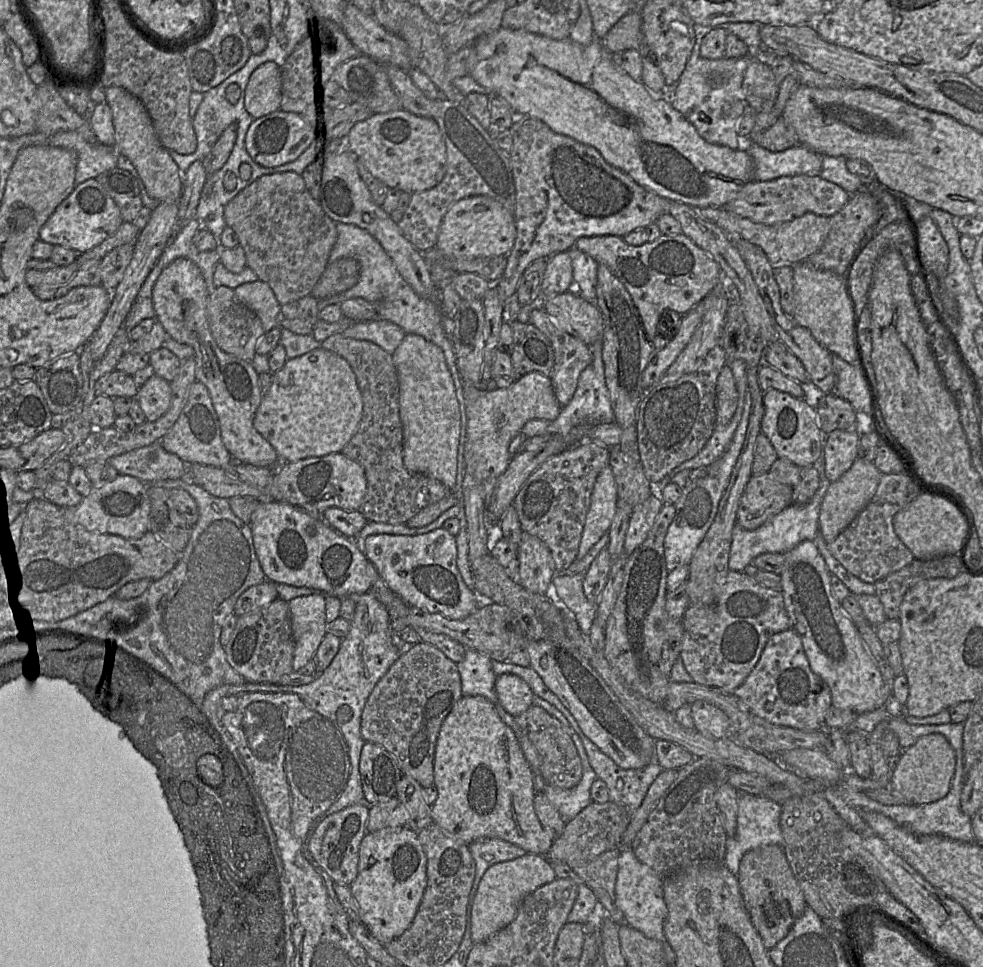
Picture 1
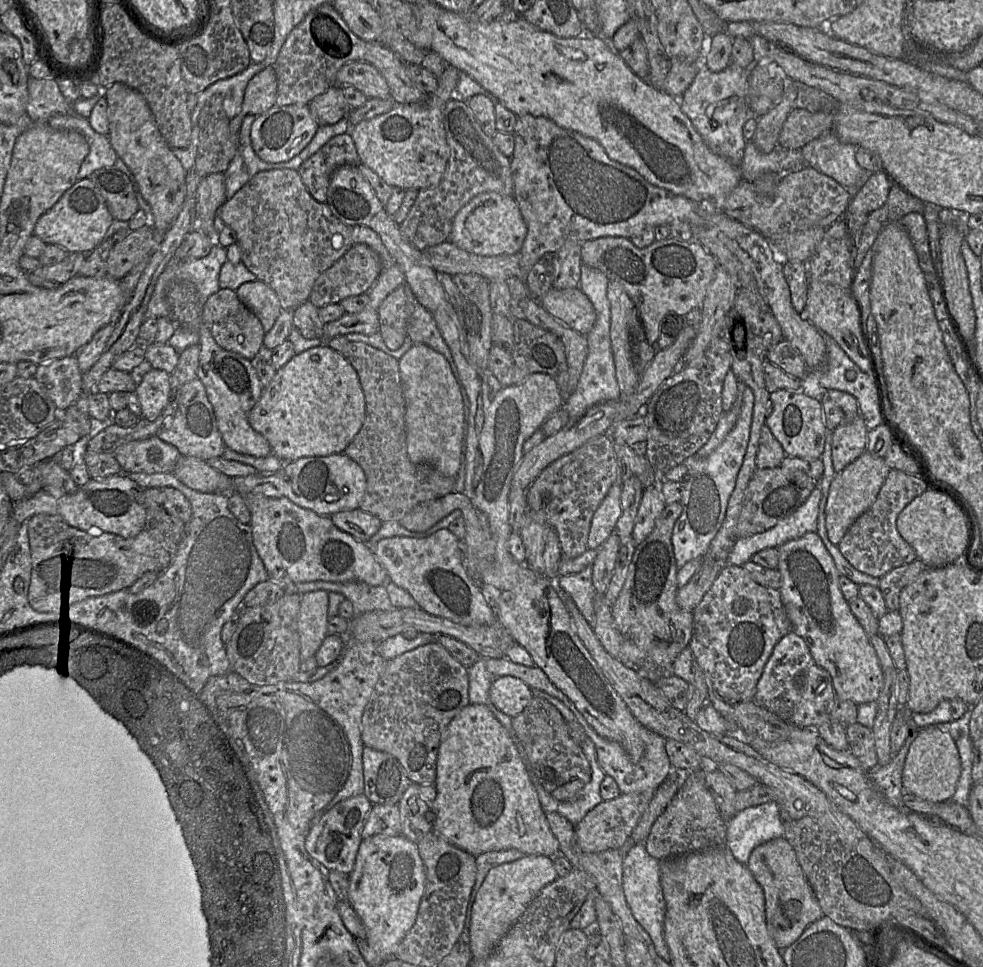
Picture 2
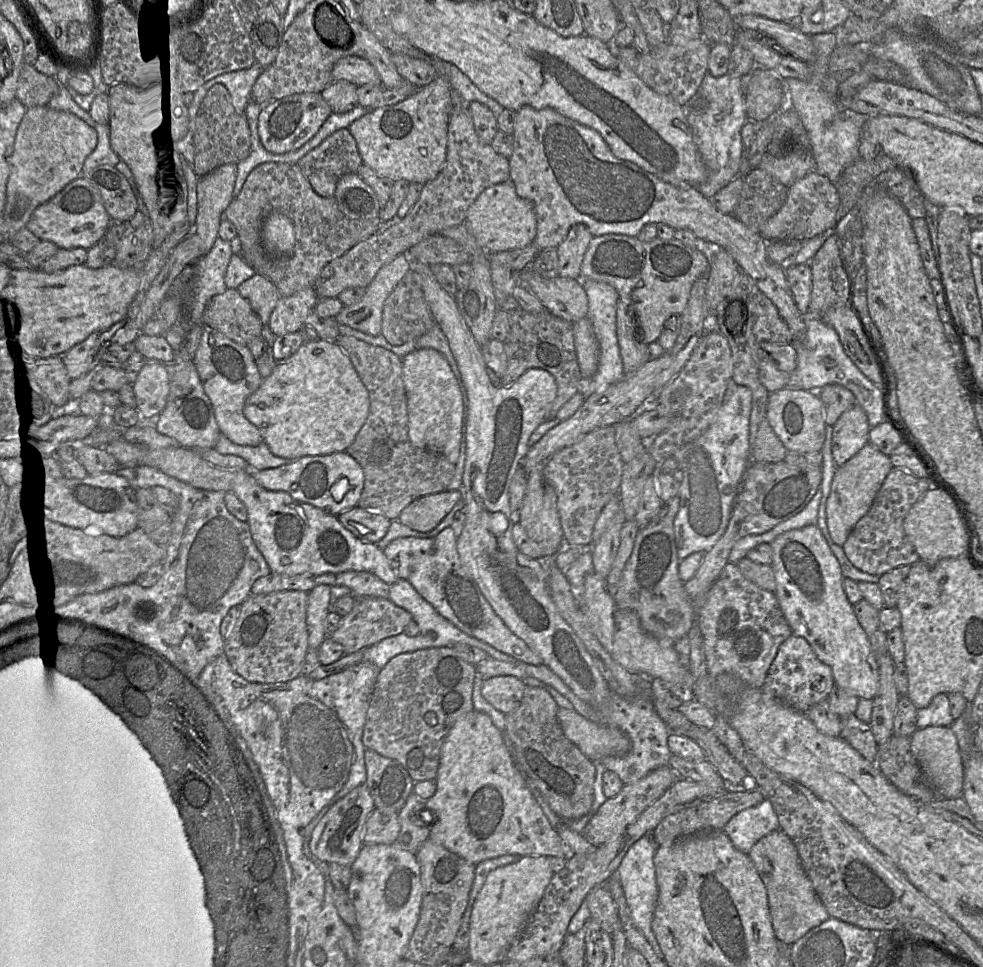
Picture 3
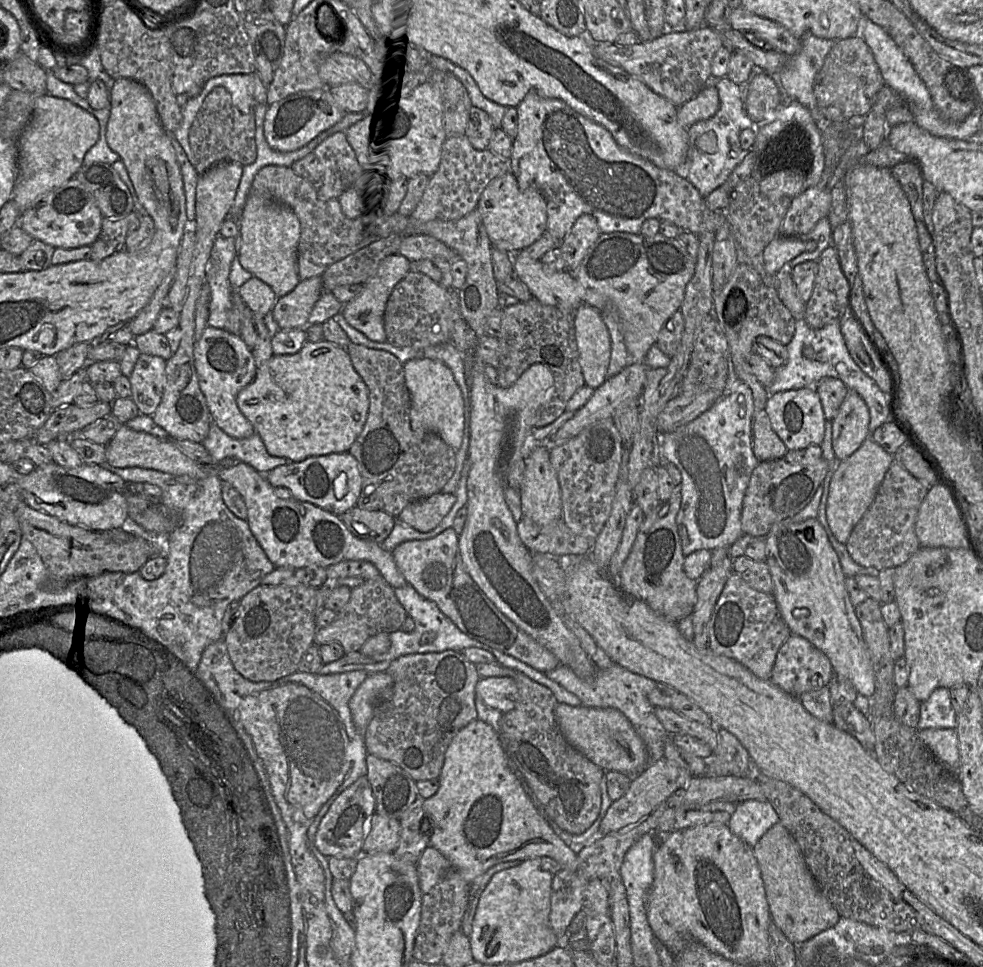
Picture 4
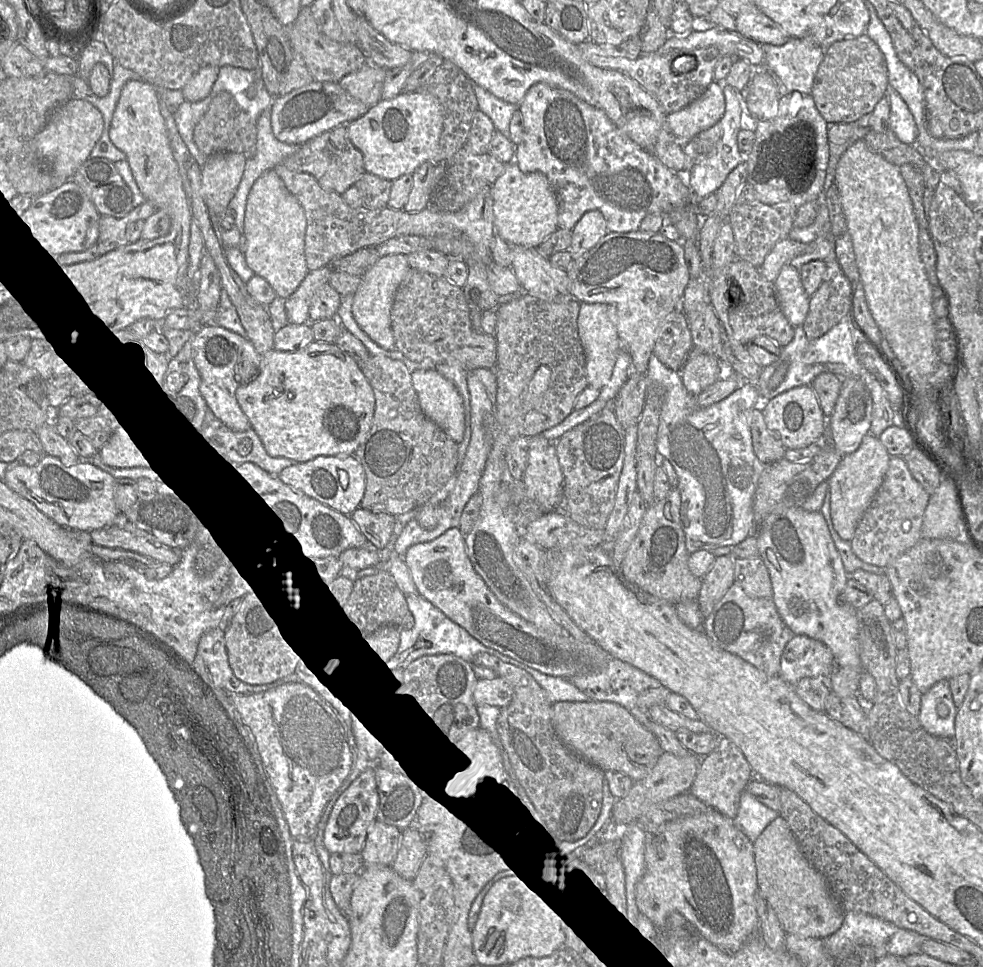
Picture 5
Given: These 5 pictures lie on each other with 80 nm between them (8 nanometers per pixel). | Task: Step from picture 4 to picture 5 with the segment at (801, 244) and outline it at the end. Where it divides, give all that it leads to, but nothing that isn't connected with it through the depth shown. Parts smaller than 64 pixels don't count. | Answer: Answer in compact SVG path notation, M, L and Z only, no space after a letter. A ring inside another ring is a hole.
M786 237L775 244L758 269L766 281L773 283L785 264L796 256L811 253L815 247L815 243L802 243Z

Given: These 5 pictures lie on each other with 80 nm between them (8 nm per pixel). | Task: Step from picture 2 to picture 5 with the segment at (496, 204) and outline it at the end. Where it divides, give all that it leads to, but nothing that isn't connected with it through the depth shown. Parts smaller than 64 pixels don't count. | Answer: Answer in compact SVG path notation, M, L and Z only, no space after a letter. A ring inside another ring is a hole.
M513 160L506 164L504 172L490 188L490 195L495 233L512 247L537 248L558 229L557 198L543 173L523 173Z

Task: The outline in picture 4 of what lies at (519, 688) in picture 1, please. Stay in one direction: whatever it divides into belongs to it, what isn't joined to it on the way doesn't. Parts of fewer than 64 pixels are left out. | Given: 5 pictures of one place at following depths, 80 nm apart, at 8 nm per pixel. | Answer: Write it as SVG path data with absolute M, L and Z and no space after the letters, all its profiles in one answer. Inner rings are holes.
M512 677L480 678L475 687L475 696L479 696L487 706L504 714L515 707L518 688Z

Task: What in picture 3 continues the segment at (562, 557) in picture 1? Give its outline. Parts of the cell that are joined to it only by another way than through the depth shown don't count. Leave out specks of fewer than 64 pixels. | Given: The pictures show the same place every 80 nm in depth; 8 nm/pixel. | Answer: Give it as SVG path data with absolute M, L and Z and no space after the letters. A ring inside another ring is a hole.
M615 426L588 433L575 444L553 454L543 465L543 477L557 495L557 509L567 547L592 544L597 518L605 505L620 491L623 466L615 442Z

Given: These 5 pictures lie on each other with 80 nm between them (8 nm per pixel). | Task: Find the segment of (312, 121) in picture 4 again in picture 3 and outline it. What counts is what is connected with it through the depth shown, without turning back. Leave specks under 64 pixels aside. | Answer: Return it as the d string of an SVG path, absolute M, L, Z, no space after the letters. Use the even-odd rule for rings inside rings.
M315 92L293 94L260 105L262 110L258 117L258 134L265 149L274 154L283 154L302 147L332 114L322 94Z

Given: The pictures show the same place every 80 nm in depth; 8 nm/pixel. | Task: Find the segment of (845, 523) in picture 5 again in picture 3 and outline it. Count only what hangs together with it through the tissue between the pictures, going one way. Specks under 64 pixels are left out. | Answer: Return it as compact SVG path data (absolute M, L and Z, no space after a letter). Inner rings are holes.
M867 443L855 456L837 467L826 502L826 519L834 543L842 546L857 522L870 510L874 499L893 465L889 456Z

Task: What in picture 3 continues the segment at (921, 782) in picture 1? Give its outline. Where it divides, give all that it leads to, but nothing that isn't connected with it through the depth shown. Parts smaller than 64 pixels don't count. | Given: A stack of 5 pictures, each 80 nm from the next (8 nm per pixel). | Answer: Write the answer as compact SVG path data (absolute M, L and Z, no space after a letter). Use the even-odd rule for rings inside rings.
M927 726L910 736L910 747L926 780L940 797L962 797L964 764L955 733L950 726Z

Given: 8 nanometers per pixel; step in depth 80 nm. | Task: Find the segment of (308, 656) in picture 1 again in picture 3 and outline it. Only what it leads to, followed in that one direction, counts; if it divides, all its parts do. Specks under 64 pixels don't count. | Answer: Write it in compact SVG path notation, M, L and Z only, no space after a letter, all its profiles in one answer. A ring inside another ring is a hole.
M316 585L307 593L308 646L309 650L317 650L327 637L325 620L330 611L330 586Z

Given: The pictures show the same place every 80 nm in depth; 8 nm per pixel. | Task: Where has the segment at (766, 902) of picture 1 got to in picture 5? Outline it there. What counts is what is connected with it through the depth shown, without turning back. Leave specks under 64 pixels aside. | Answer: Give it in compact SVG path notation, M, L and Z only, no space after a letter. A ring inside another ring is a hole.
M782 817L772 821L756 839L754 856L759 893L773 908L786 933L826 938L842 926L845 910L825 878L810 865Z

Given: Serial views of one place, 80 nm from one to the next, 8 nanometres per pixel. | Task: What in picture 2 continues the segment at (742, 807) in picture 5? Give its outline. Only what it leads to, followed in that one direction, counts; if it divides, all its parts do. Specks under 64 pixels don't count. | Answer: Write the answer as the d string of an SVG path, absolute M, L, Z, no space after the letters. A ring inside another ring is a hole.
M769 801L745 808L727 822L725 846L746 865L755 847L779 837L784 837L779 805Z

